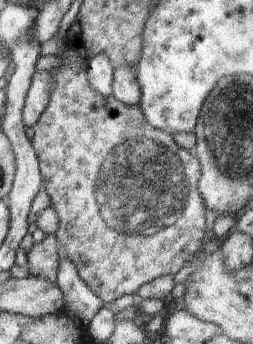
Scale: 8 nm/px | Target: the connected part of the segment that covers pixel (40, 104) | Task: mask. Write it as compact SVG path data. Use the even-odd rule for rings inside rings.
M50 71L34 73L22 109L22 120L25 126L33 127L37 123L47 107L53 84L53 74Z

